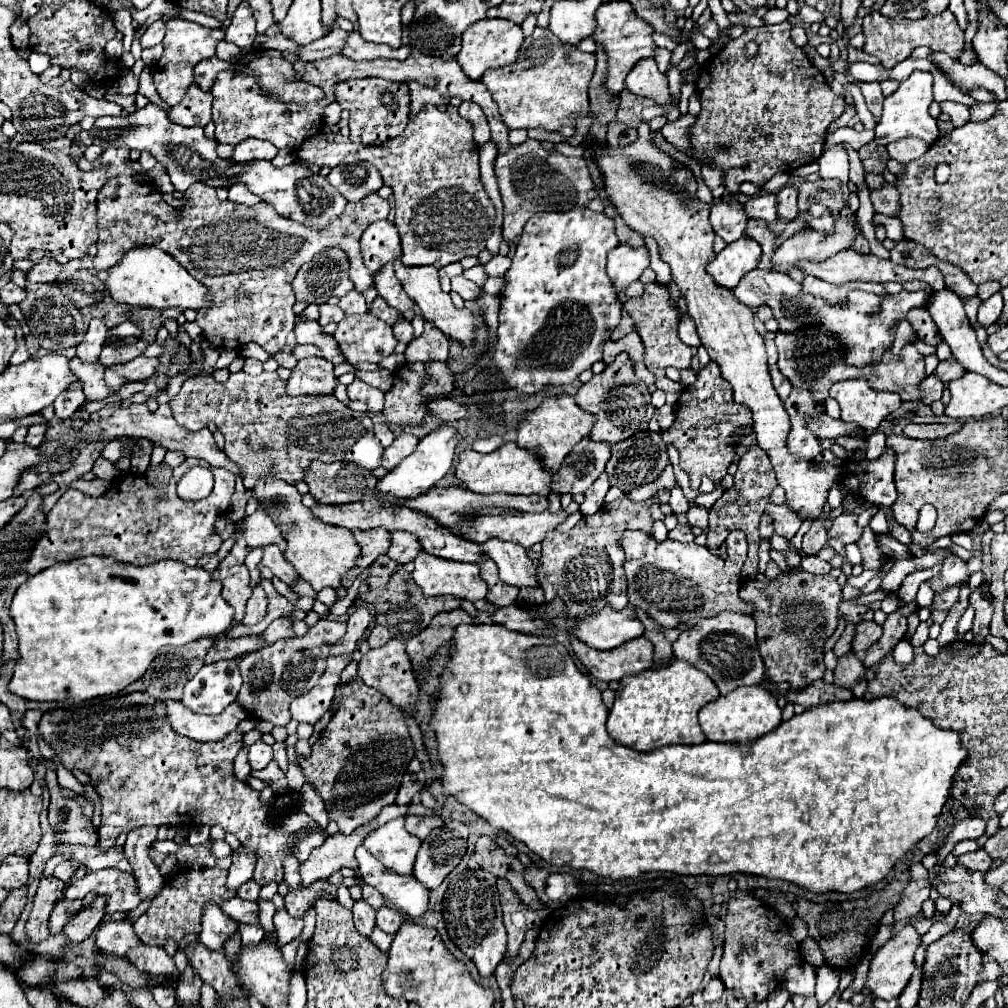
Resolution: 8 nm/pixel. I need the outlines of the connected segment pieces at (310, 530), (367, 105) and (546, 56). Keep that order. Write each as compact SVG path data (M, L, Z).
M265 476L265 478L257 480L253 494L259 500L259 508L265 510L267 516L281 530L281 536L287 542L285 558L295 566L297 574L313 586L315 592L319 592L325 586L337 588L341 574L345 574L349 568L357 566L355 560L359 556L359 544L355 542L351 530L323 524L323 520L311 516L309 508L303 506L301 494L297 492L295 486L279 480L279 478L273 478L273 476Z
M365 78L365 80L345 80L337 84L335 98L341 108L351 112L349 128L351 142L359 144L383 144L393 140L403 132L409 122L409 88L401 82L389 82L381 78Z
M535 32L523 40L515 64L485 72L479 82L483 82L493 94L501 118L509 128L543 128L569 138L575 132L575 120L585 116L589 110L587 88L593 72L595 54L571 48L551 32Z

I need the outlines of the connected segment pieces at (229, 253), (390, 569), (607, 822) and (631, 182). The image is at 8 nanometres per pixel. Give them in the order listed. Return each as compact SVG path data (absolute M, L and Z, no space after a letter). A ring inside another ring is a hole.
M109 148L103 152L103 156L95 162L87 162L81 158L79 170L103 170L109 174L107 184L99 190L97 200L97 248L99 252L93 258L93 264L97 270L107 270L119 262L125 250L133 248L135 244L155 244L157 248L169 252L173 258L179 260L181 266L189 270L191 276L195 276L211 296L211 308L198 310L195 322L203 330L203 338L211 342L217 348L239 348L247 342L257 342L267 354L275 354L283 350L287 334L295 326L295 314L293 304L295 296L291 290L291 280L301 268L301 264L311 262L319 252L325 252L327 248L343 248L347 252L347 258L351 260L349 276L357 292L365 292L367 288L373 288L373 274L365 268L361 252L359 252L359 238L367 230L369 224L387 218L389 214L389 202L383 200L379 194L365 196L359 202L349 202L339 218L335 218L327 228L315 230L305 228L303 224L297 224L293 220L287 220L275 212L275 208L267 202L259 202L255 206L245 206L229 200L219 200L215 196L215 190L207 184L195 182L185 196L191 198L191 202L183 208L183 218L175 220L175 208L169 206L163 200L163 194L149 184L139 184L133 180L133 170L127 166L129 150L127 148Z
M379 556L369 566L369 574L367 574L367 578L361 580L357 598L363 600L363 602L371 602L377 610L377 624L371 630L371 636L369 636L369 646L371 648L377 648L391 638L407 642L413 636L417 636L431 622L431 618L435 614L459 608L459 600L453 598L453 596L443 596L443 598L423 596L423 590L415 584L413 576L405 570L405 566L387 558L387 556Z
M461 624L453 632L449 666L443 668L439 676L441 688L435 702L435 710L429 728L437 738L437 752L443 764L441 786L447 796L455 796L461 804L473 810L477 816L485 818L493 828L511 834L511 838L521 840L527 848L555 866L585 868L603 878L611 880L637 879L643 872L673 872L673 874L755 874L765 878L779 878L803 886L811 892L855 892L871 886L887 876L893 864L921 838L931 834L941 814L943 804L949 798L951 780L955 770L965 760L967 752L959 744L957 732L941 730L933 722L921 716L913 708L905 708L891 696L869 700L845 700L819 704L795 714L791 720L781 722L769 734L747 742L701 742L697 746L663 746L659 750L641 754L627 746L617 746L605 730L607 714L601 700L601 692L593 682L579 672L573 658L563 644L555 642L551 636L525 636L521 632L507 630L503 624Z
M641 122L637 128L639 136L631 146L627 144L625 148L615 148L615 146L611 148L609 144L603 144L603 148L599 148L599 170L603 172L603 188L607 192L607 198L613 202L619 216L623 218L625 224L629 224L631 230L639 232L643 238L647 238L647 236L655 238L655 242L659 246L659 256L663 262L667 262L671 266L671 278L679 286L681 296L685 298L687 314L693 318L693 322L697 326L701 344L707 348L711 360L719 364L721 376L733 386L733 400L749 406L749 410L753 412L753 432L757 436L757 444L771 458L773 470L777 474L777 484L785 490L785 506L789 506L801 518L819 518L823 512L823 504L827 500L827 492L831 486L837 484L841 470L839 468L811 470L811 460L797 460L789 454L789 450L785 446L785 438L791 428L789 414L785 412L783 402L779 400L779 396L771 384L771 376L767 370L767 352L763 346L763 338L759 336L759 332L753 326L753 312L749 306L737 302L735 296L731 294L731 290L719 288L719 284L715 284L711 280L711 274L706 272L707 262L711 260L711 256L715 256L715 250L713 250L715 232L709 224L709 204L697 200L699 184L697 184L697 178L693 176L693 172L685 164L677 164L669 154L659 150L655 144L651 144L649 132L651 132L649 126Z

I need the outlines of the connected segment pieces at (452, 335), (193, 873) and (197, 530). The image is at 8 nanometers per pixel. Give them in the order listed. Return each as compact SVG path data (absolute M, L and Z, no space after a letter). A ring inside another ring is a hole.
M395 260L395 274L399 278L399 282L403 284L407 296L415 302L415 306L419 308L421 316L427 322L433 322L449 340L455 340L459 346L467 348L475 344L475 316L467 310L467 308L457 308L449 294L441 290L439 286L439 276L437 276L437 268L435 266L415 266L415 268L407 268L401 260Z
M179 868L161 888L159 896L153 898L149 910L145 914L141 914L133 928L137 932L137 936L145 942L145 944L157 944L157 942L165 942L165 938L175 938L175 942L181 944L183 942L191 942L199 936L199 912L201 912L201 904L205 902L213 902L219 904L225 898L235 896L233 890L225 888L225 878L227 872L219 870L219 868Z
M187 458L173 470L167 494L163 496L157 496L147 478L139 474L115 478L113 486L99 498L91 498L75 488L69 488L47 514L47 532L31 552L27 574L33 576L55 562L69 562L89 554L111 556L119 562L129 562L135 566L147 566L167 558L197 566L201 556L215 554L223 542L215 530L215 516L229 508L233 490L235 476L229 470L215 468L199 458ZM193 466L209 468L215 476L215 488L199 502L185 502L177 496L175 486L179 478Z

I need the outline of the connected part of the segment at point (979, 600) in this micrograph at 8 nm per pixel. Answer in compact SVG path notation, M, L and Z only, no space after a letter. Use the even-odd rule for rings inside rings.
M977 588L971 594L971 606L977 612L977 624L973 624L971 632L973 634L987 636L989 634L989 622L991 622L991 616L993 616L993 608L991 608L991 602L983 596L983 590L981 588Z

